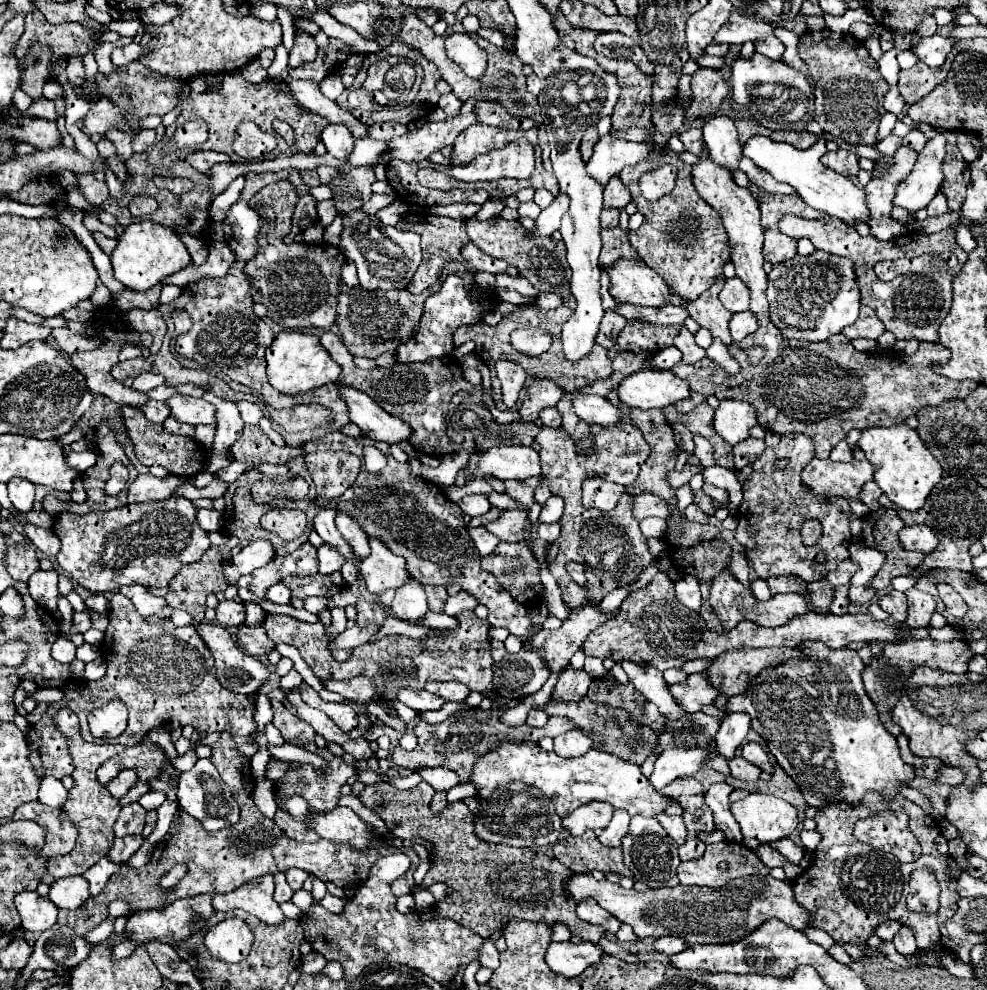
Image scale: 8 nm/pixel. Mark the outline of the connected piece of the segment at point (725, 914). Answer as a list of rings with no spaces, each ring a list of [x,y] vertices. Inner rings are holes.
[[[572,873],[572,877],[564,885],[564,891],[568,893],[568,897],[574,899],[574,903],[584,901],[588,897],[594,899],[618,921],[628,923],[638,935],[638,939],[680,935],[688,945],[694,943],[722,945],[722,943],[742,941],[746,933],[752,933],[756,927],[760,927],[764,921],[770,919],[780,919],[798,931],[814,927],[810,911],[806,911],[800,903],[796,903],[792,885],[776,881],[770,875],[750,875],[742,879],[732,879],[720,889],[676,885],[676,887],[636,891],[636,889],[622,889],[620,885],[610,881],[596,881],[592,875]]]

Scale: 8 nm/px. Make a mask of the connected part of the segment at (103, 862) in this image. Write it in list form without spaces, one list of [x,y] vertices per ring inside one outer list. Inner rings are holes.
[[[102,857],[96,865],[92,865],[92,867],[84,873],[86,881],[90,883],[90,895],[92,895],[92,897],[98,895],[98,893],[104,889],[104,885],[108,883],[108,879],[110,879],[114,873],[118,873],[118,869],[120,869],[120,865],[108,861],[108,857]]]

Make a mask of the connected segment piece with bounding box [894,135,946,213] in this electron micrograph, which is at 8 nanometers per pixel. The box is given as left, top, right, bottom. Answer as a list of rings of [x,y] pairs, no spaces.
[[[936,135],[926,143],[926,147],[918,153],[918,161],[912,173],[896,187],[894,207],[902,207],[910,213],[924,209],[934,195],[940,191],[940,183],[944,179],[942,161],[946,155],[946,139]]]

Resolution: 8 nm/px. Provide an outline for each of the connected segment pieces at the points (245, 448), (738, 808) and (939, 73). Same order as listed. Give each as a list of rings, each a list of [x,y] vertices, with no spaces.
[[[246,425],[242,431],[242,437],[232,447],[234,459],[244,461],[248,465],[254,465],[254,463],[286,463],[286,459],[298,457],[300,453],[302,453],[302,449],[276,447],[258,425]]]
[[[750,793],[746,799],[732,803],[730,809],[742,829],[742,835],[760,843],[784,839],[798,825],[796,809],[774,795]]]
[[[948,55],[946,62],[939,68],[931,68],[924,63],[916,63],[912,68],[899,73],[898,89],[906,101],[918,101],[940,85],[952,67],[955,55]]]

